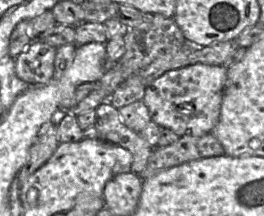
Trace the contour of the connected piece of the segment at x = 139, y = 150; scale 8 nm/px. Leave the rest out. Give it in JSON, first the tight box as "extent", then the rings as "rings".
{"extent":[95,101,154,174],"rings":[[[109,101],[103,102],[95,110],[95,128],[99,134],[98,139],[120,145],[130,151],[133,156],[130,172],[141,174],[154,148],[139,133],[122,122],[118,109]]]}

